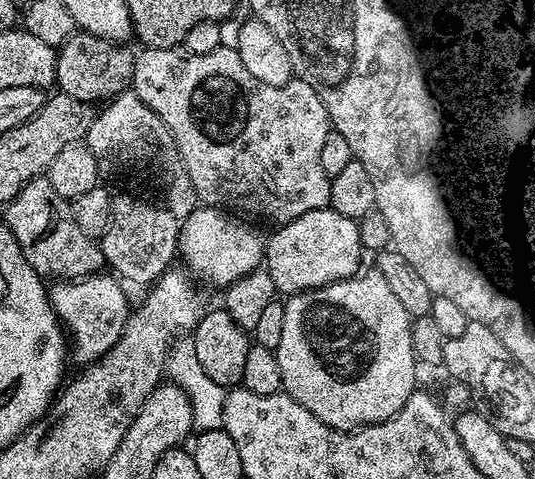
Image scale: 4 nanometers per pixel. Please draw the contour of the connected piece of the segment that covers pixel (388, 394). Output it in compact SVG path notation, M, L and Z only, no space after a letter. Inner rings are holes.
M364 269L351 275L349 279L339 279L337 283L328 283L324 287L313 287L311 291L302 291L298 295L291 296L284 303L284 308L286 309L286 318L282 328L282 341L278 341L275 350L278 369L284 382L283 390L291 399L298 401L298 405L310 409L310 413L314 413L314 417L318 417L318 421L322 421L326 426L337 431L351 432L353 429L363 429L371 424L391 419L398 413L398 409L402 409L402 405L406 405L406 401L412 396L418 383L416 378L417 360L413 356L412 342L410 341L412 319L408 311L402 309L402 301L398 301L398 297L394 297L390 285L386 285L386 279L382 277L380 271Z

